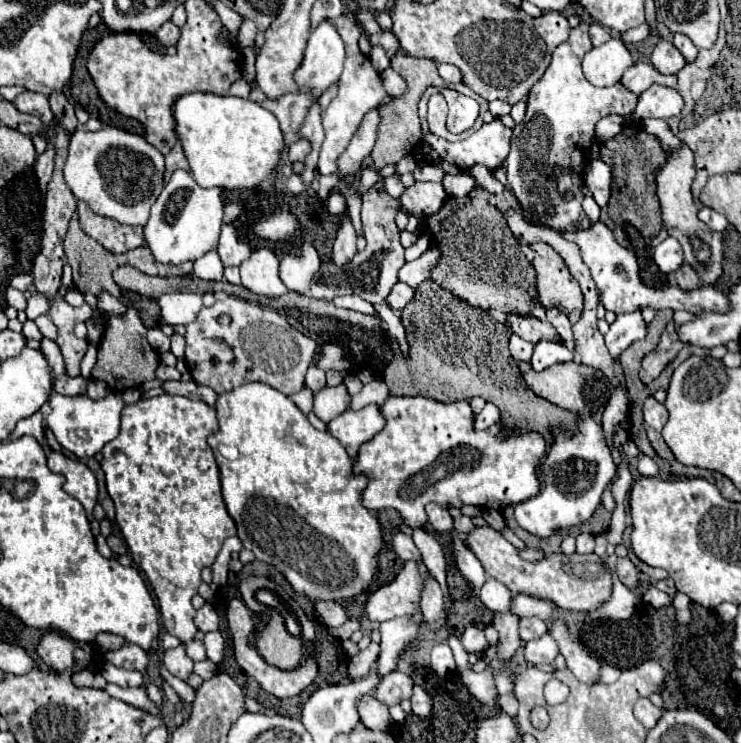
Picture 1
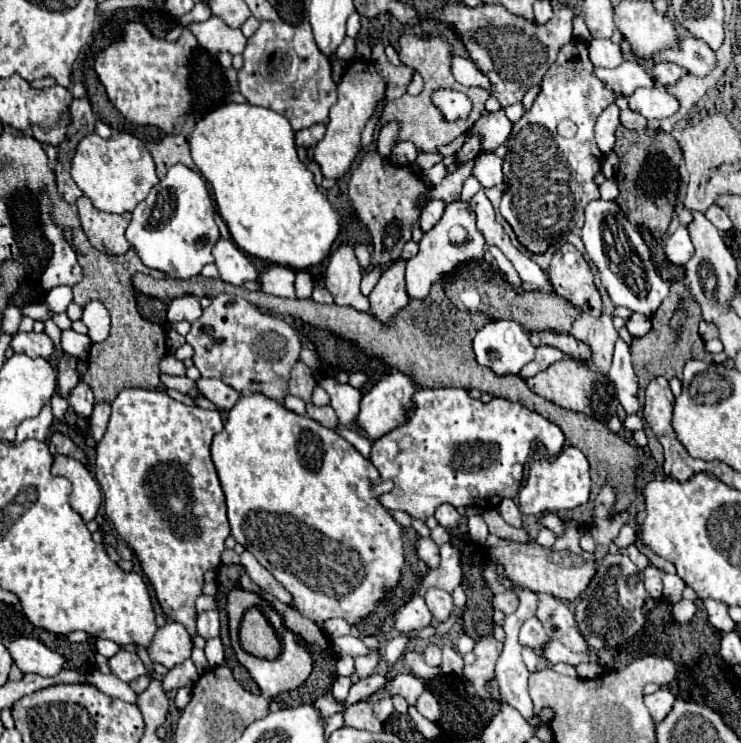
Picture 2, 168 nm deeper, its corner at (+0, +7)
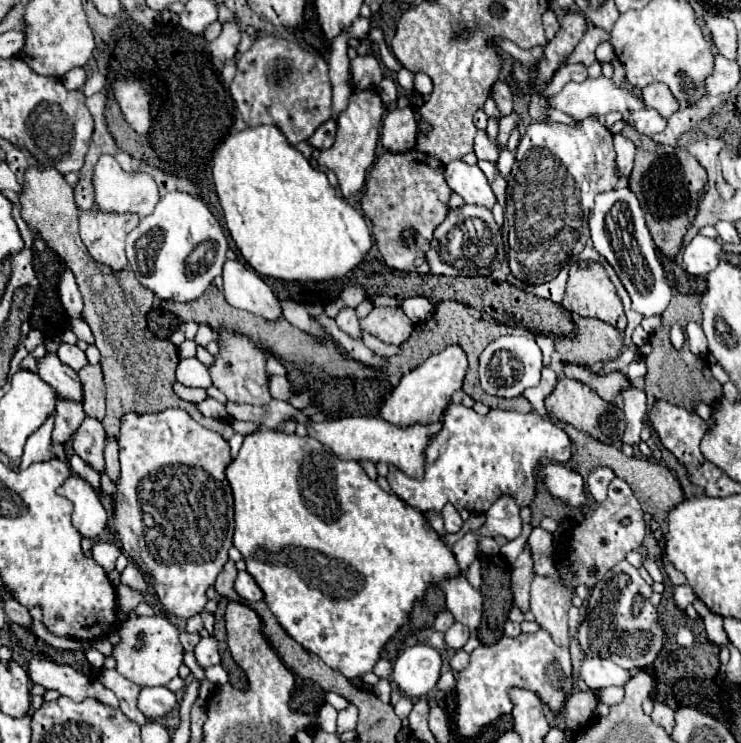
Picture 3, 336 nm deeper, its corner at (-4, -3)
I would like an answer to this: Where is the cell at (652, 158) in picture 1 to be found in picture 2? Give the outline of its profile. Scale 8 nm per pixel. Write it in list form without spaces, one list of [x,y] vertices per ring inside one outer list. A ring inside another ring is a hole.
[[[617,126],[615,132],[615,154],[619,156],[619,170],[615,174],[619,196],[619,206],[625,208],[627,218],[631,218],[633,224],[639,224],[647,228],[657,240],[665,236],[667,226],[673,216],[675,200],[677,200],[677,166],[683,158],[679,144],[675,138],[659,128],[645,128],[645,130],[629,130],[625,126]]]

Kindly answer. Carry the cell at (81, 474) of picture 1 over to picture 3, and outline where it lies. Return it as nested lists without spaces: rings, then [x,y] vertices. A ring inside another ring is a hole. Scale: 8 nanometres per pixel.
[[[73,474],[59,488],[59,494],[73,502],[73,526],[85,538],[97,538],[107,526],[107,512],[93,488]]]

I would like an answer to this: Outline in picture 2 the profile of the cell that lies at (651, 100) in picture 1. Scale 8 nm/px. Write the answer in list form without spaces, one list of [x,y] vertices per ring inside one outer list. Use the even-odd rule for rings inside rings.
[[[663,86],[639,88],[629,96],[629,108],[647,120],[661,120],[679,110],[679,100]]]

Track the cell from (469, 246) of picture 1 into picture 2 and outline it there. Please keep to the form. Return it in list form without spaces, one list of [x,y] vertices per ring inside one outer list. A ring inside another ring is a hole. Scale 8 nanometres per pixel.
[[[471,260],[459,264],[453,274],[443,278],[447,298],[459,308],[467,312],[483,312],[493,320],[515,320],[521,322],[525,330],[555,330],[569,332],[575,316],[579,314],[575,306],[557,294],[541,294],[541,292],[515,292],[501,270],[487,266],[483,260]]]

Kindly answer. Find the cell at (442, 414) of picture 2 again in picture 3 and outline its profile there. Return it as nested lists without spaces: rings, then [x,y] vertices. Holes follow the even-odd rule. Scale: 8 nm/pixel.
[[[543,368],[541,382],[523,392],[531,402],[531,412],[527,414],[489,410],[489,414],[481,416],[463,404],[449,404],[443,416],[443,430],[427,446],[425,476],[415,480],[397,468],[389,468],[389,486],[403,502],[421,512],[441,512],[447,502],[457,510],[487,512],[503,494],[513,496],[521,508],[529,506],[537,494],[537,468],[543,464],[565,464],[571,458],[569,436],[553,422],[547,422],[545,398],[555,384],[557,374],[551,368]]]

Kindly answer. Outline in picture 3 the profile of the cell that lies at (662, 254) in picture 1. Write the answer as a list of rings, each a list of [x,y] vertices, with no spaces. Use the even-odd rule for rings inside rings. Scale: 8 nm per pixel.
[[[695,236],[683,250],[683,268],[693,276],[707,276],[707,272],[715,270],[721,254],[723,242],[719,238]]]

